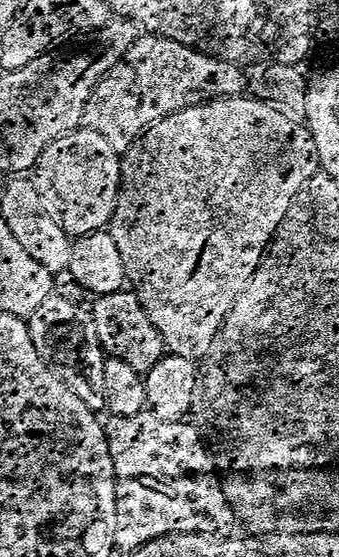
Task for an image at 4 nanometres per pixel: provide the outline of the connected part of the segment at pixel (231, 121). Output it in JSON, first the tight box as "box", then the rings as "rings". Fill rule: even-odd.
{"box":[111,93,321,360],"rings":[[[248,93],[220,95],[219,98],[207,99],[204,103],[191,103],[187,107],[179,107],[161,116],[157,122],[149,124],[129,144],[123,155],[119,201],[115,205],[111,230],[119,245],[119,253],[123,257],[128,286],[139,297],[143,309],[147,309],[151,321],[155,321],[161,339],[169,351],[178,351],[180,355],[186,355],[195,360],[200,360],[202,355],[209,352],[217,336],[217,328],[221,326],[221,320],[224,319],[226,311],[233,305],[233,300],[237,298],[242,287],[249,282],[253,271],[261,262],[269,237],[280,223],[285,210],[289,208],[290,201],[295,198],[298,189],[312,175],[317,174],[321,166],[321,150],[312,126],[294,112],[287,111],[284,107],[269,102],[268,99],[261,99],[258,95]]]}

